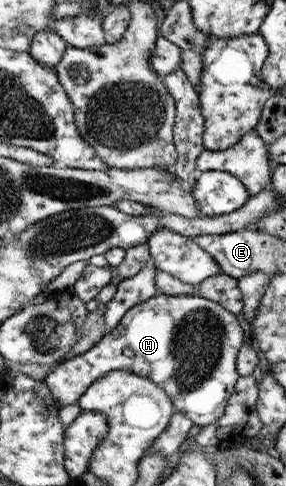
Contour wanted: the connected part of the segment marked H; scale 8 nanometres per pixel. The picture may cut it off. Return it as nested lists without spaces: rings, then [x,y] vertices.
[[[156,295],[151,297],[148,301],[138,303],[135,305],[123,318],[121,325],[115,327],[115,330],[111,333],[104,334],[100,341],[91,349],[89,349],[84,355],[75,357],[74,359],[67,359],[60,363],[59,366],[51,369],[47,373],[44,382],[51,388],[52,396],[54,400],[61,403],[61,407],[67,407],[67,405],[73,405],[80,401],[88,387],[95,383],[97,379],[103,378],[106,374],[113,370],[125,369],[125,371],[133,372],[133,375],[141,375],[147,377],[153,381],[153,383],[159,384],[164,390],[172,397],[173,403],[176,404],[177,411],[183,413],[188,419],[191,419],[197,426],[207,426],[211,423],[217,422],[225,414],[227,409],[228,399],[232,397],[233,390],[236,383],[240,379],[240,372],[237,371],[236,363],[239,360],[240,351],[243,349],[243,339],[245,334],[243,327],[239,325],[237,317],[232,312],[229,312],[227,308],[221,307],[219,303],[215,303],[212,300],[204,299],[203,296],[198,295]]]

